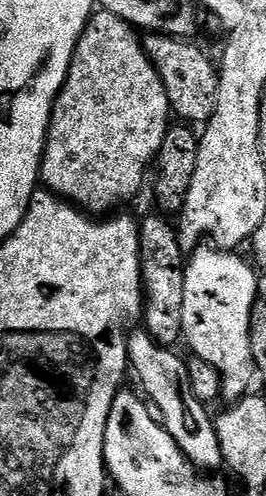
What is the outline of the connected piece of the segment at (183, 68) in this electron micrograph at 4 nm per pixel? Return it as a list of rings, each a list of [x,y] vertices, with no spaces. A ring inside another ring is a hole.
[[[149,33],[143,39],[147,57],[161,74],[169,94],[169,105],[174,116],[186,124],[204,125],[215,113],[215,101],[219,93],[219,67],[213,63],[189,39],[175,39],[171,35]],[[186,119],[186,120],[185,120]]]

